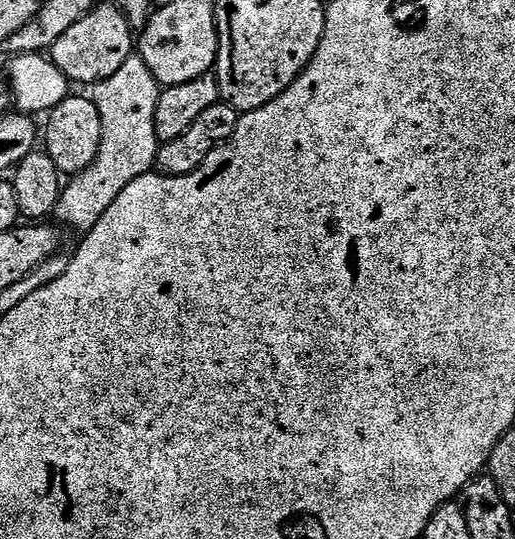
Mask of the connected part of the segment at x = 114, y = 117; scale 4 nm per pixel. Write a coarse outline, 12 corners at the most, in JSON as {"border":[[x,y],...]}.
{"border":[[140,56],[92,87],[99,152],[58,223],[87,232],[154,169],[159,84]]}

